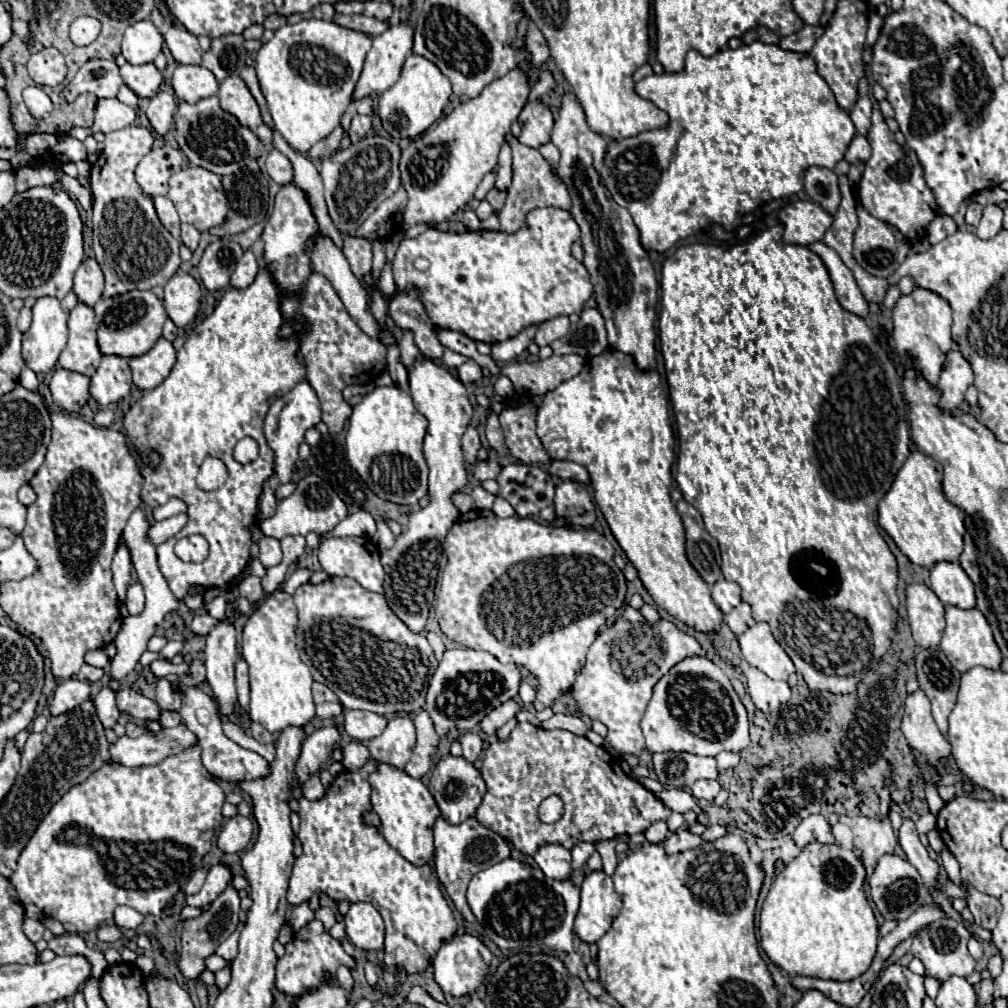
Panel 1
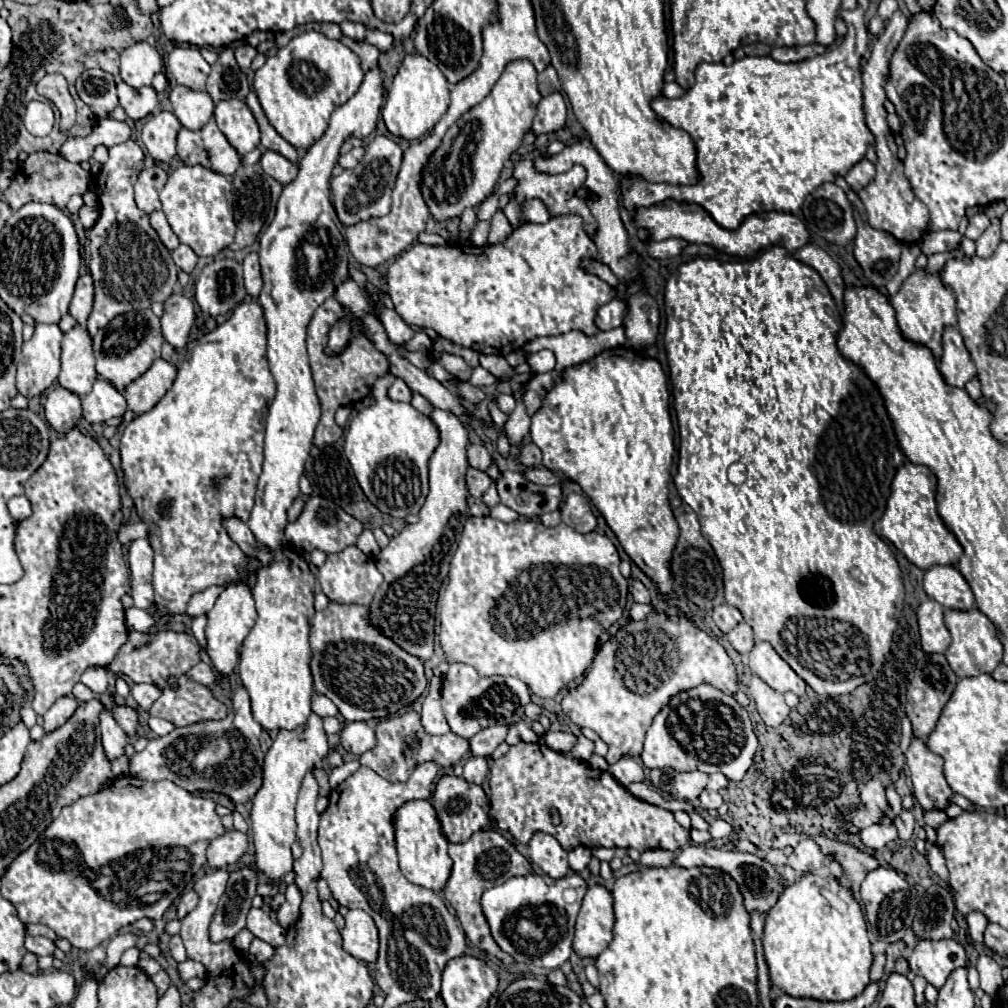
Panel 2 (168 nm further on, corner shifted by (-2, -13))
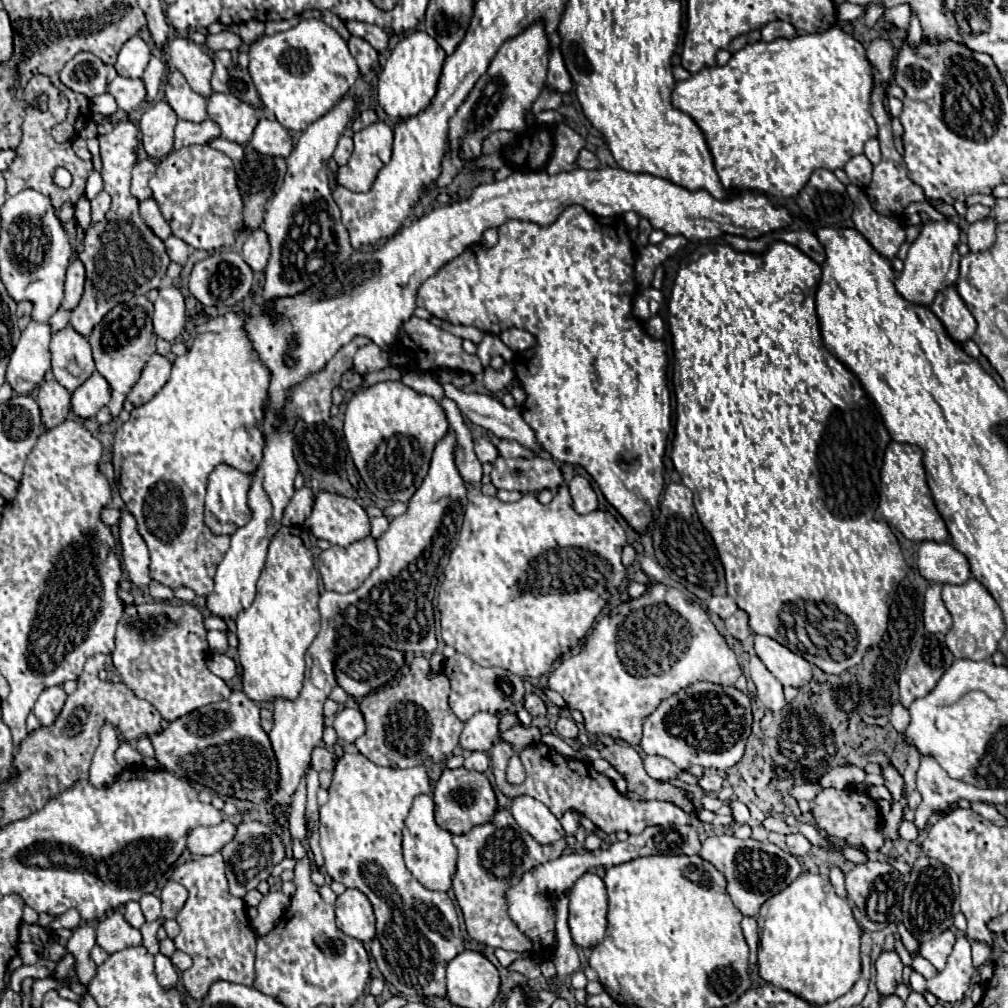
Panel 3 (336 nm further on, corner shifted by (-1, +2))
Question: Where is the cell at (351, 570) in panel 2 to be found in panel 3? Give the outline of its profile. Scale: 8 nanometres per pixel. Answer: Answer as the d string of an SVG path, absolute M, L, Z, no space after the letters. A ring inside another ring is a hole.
M368 536L346 548L330 546L320 554L318 560L326 590L352 592L378 566L378 550L374 538Z

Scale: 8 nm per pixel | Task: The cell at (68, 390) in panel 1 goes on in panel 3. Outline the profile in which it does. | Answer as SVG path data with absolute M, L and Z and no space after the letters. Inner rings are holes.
M56 380L42 382L36 400L42 412L42 424L48 430L56 428L66 420L66 414L70 412L70 392Z

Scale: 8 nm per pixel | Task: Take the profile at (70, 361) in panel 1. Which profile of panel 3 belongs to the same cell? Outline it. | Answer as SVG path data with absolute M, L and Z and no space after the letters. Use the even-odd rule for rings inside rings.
M72 326L52 334L50 354L52 374L68 392L74 392L94 372L90 344Z

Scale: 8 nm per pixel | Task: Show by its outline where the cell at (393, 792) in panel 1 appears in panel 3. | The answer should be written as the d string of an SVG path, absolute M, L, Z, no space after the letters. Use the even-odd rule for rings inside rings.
M416 796L404 826L404 862L412 876L428 890L448 892L452 888L452 876L456 872L456 846L452 844L452 834L442 830L434 822L434 802L430 796Z

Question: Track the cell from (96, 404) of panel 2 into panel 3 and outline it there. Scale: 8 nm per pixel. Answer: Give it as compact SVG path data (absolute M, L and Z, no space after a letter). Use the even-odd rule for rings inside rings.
M94 372L82 386L72 392L72 412L80 418L92 418L98 414L102 406L110 402L110 386L108 382Z

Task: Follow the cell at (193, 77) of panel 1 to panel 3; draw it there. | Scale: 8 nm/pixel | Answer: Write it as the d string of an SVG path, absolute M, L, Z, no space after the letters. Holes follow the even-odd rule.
M176 68L170 70L164 94L166 94L164 96L166 102L170 104L170 108L176 112L176 116L180 120L200 122L200 120L208 118L208 114L206 114L206 98L202 98L200 94L196 94L188 86L186 78Z

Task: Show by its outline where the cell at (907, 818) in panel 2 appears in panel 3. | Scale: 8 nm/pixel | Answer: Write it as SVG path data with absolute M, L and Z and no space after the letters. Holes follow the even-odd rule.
M882 764L880 768L882 768L882 776L884 776L884 786L890 790L892 798L898 800L902 796L902 786L904 786L900 772L892 764Z

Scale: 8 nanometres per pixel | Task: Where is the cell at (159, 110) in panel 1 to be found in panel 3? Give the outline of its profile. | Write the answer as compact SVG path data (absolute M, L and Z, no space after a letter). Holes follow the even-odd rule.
M162 100L150 106L140 120L142 146L152 160L160 160L172 152L176 112Z

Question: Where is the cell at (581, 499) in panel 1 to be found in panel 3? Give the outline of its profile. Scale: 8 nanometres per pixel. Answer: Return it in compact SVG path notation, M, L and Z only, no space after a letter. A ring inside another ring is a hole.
M574 476L568 486L570 486L570 494L574 498L574 508L578 514L588 514L598 508L596 492L584 476Z

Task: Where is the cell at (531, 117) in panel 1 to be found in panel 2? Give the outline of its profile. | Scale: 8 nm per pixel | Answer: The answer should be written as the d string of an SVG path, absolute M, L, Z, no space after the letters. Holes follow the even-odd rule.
M551 93L549 97L543 97L537 105L537 115L533 119L531 131L535 135L549 135L559 129L563 129L567 117L567 107L561 97L561 93Z

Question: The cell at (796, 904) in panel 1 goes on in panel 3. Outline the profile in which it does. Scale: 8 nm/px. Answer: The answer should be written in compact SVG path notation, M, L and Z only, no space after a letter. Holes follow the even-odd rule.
M806 872L786 890L768 898L758 912L758 974L768 984L788 990L808 1004L828 1004L846 994L860 978L860 936L862 928L852 916L852 908L836 896L830 880Z

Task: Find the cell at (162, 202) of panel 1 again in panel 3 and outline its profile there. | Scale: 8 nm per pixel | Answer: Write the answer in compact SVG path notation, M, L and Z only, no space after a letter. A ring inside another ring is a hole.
M150 198L140 202L140 218L144 220L144 224L148 224L148 228L152 228L152 232L156 232L156 236L160 236L160 240L166 240L172 232L170 226L164 222L158 204Z

